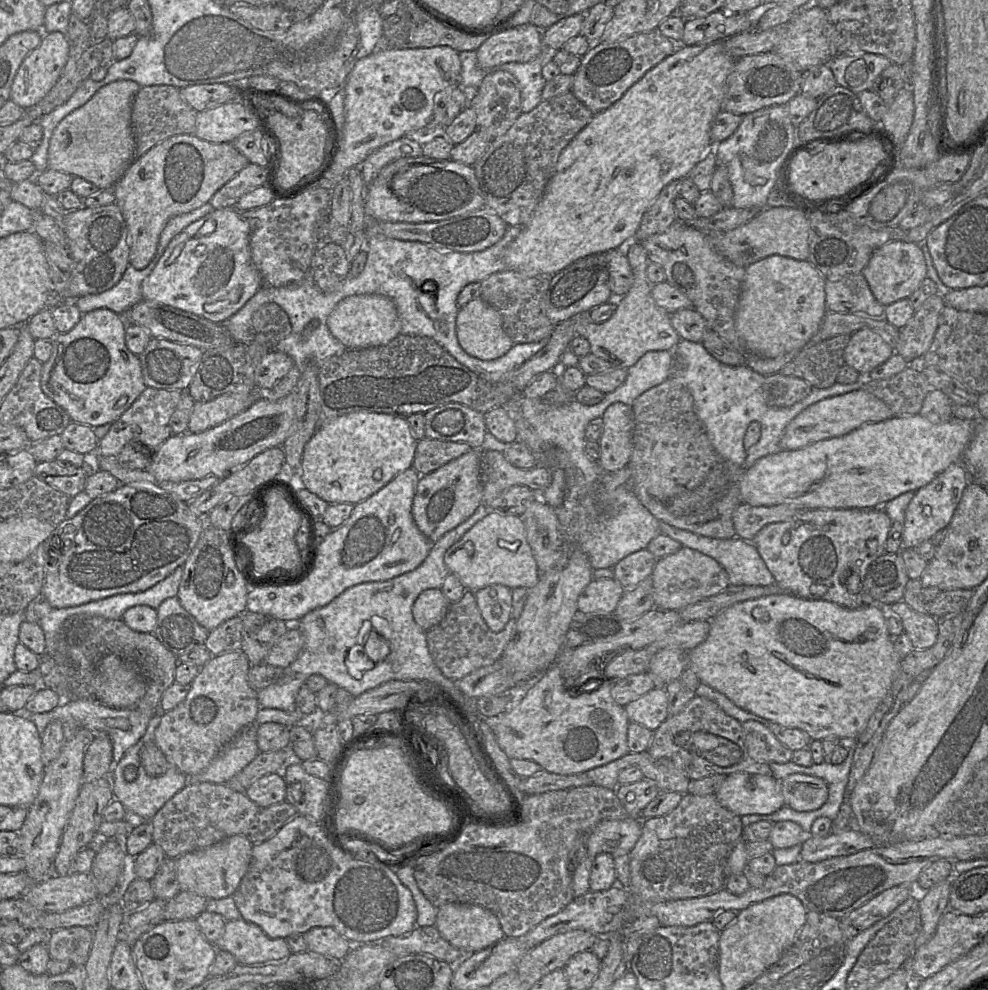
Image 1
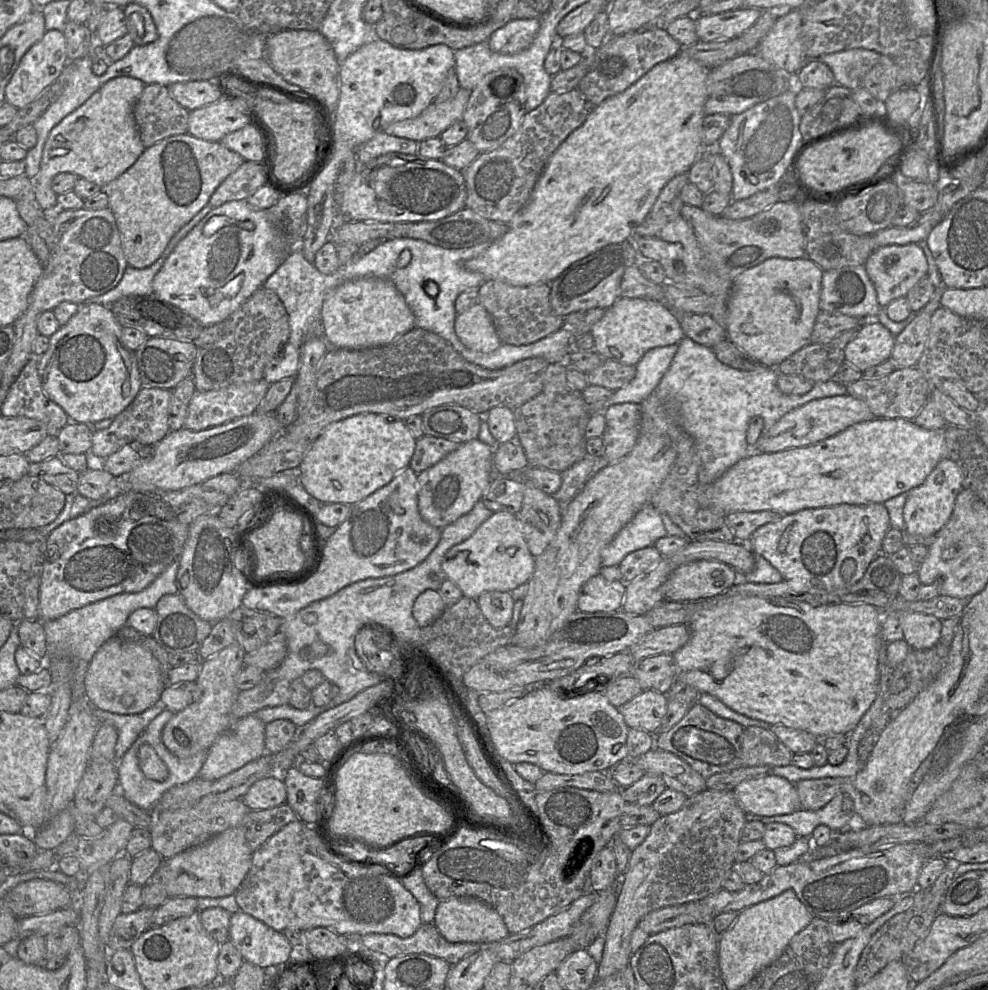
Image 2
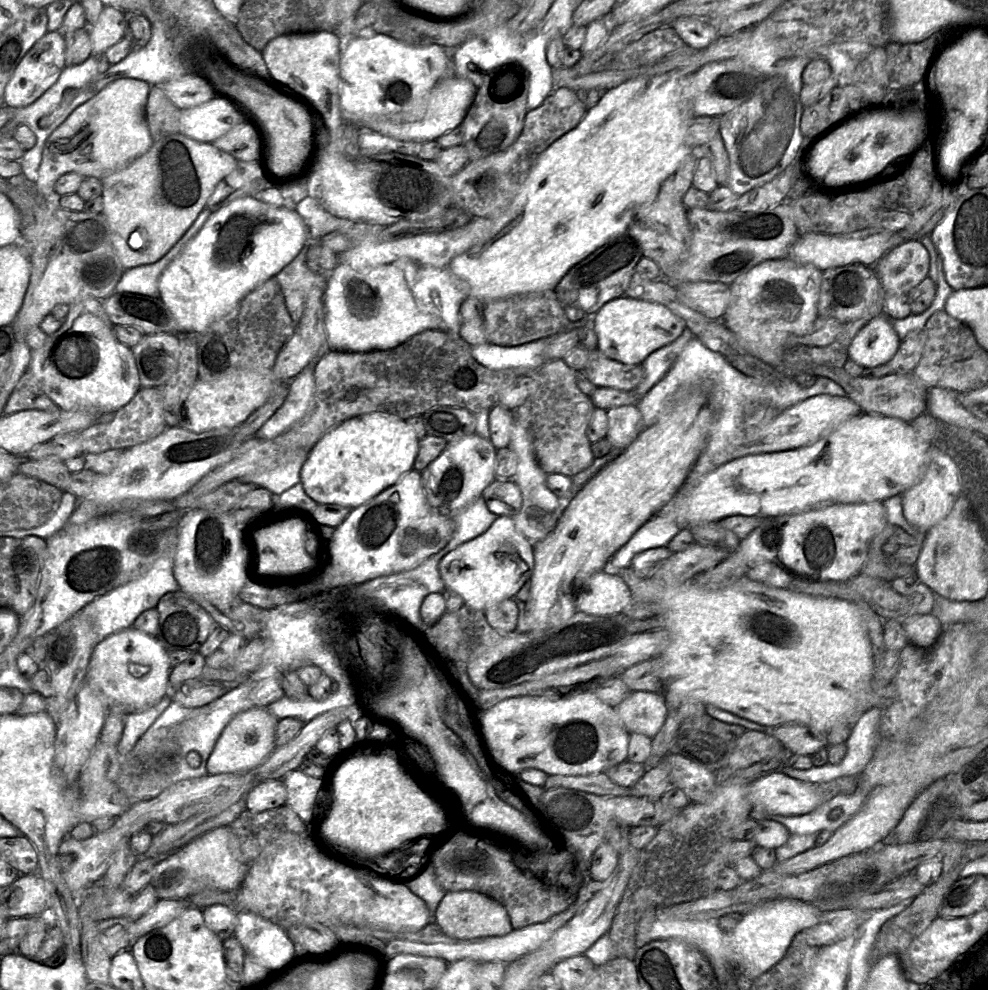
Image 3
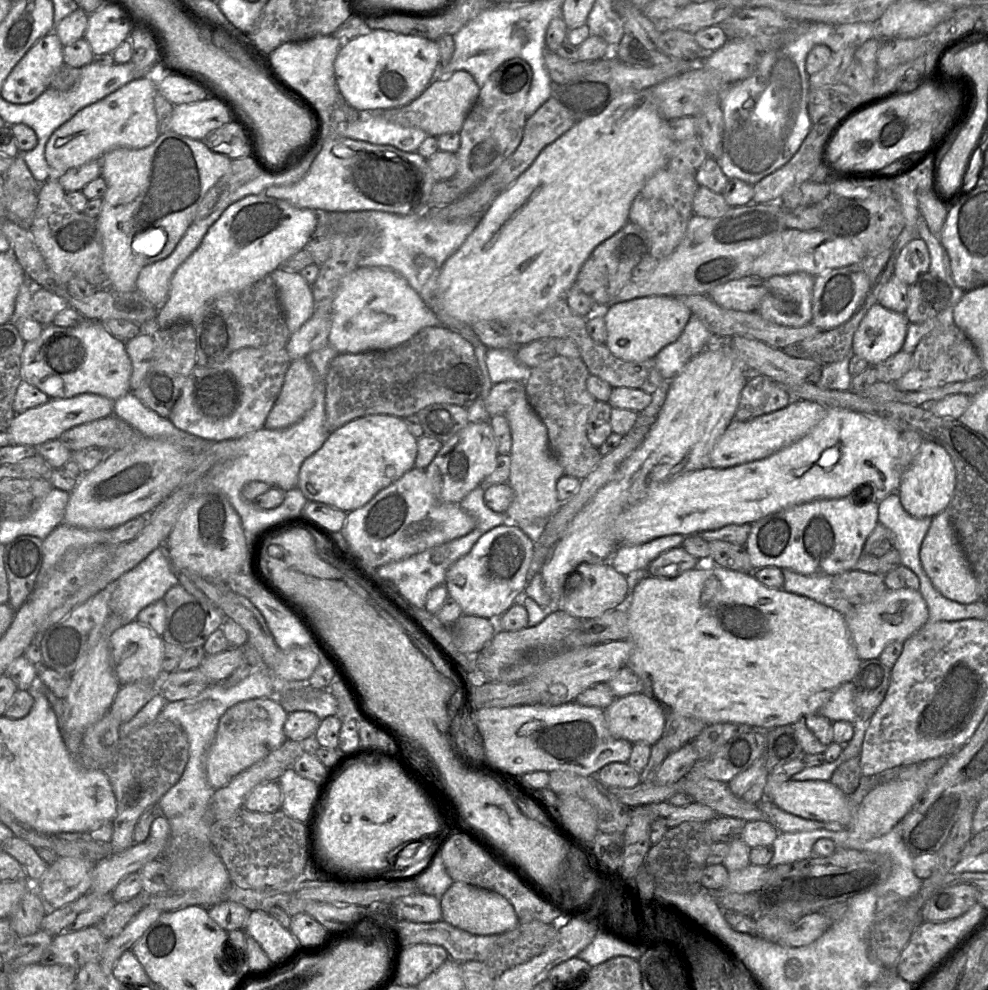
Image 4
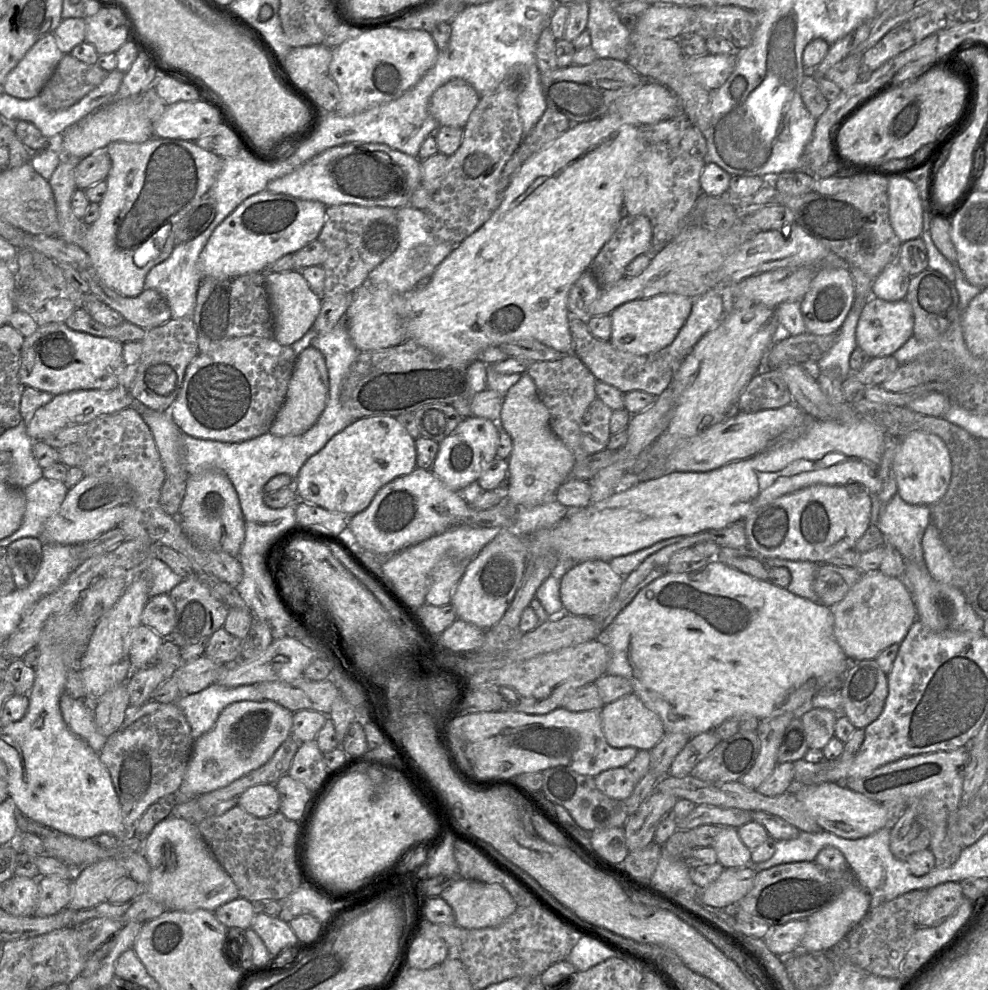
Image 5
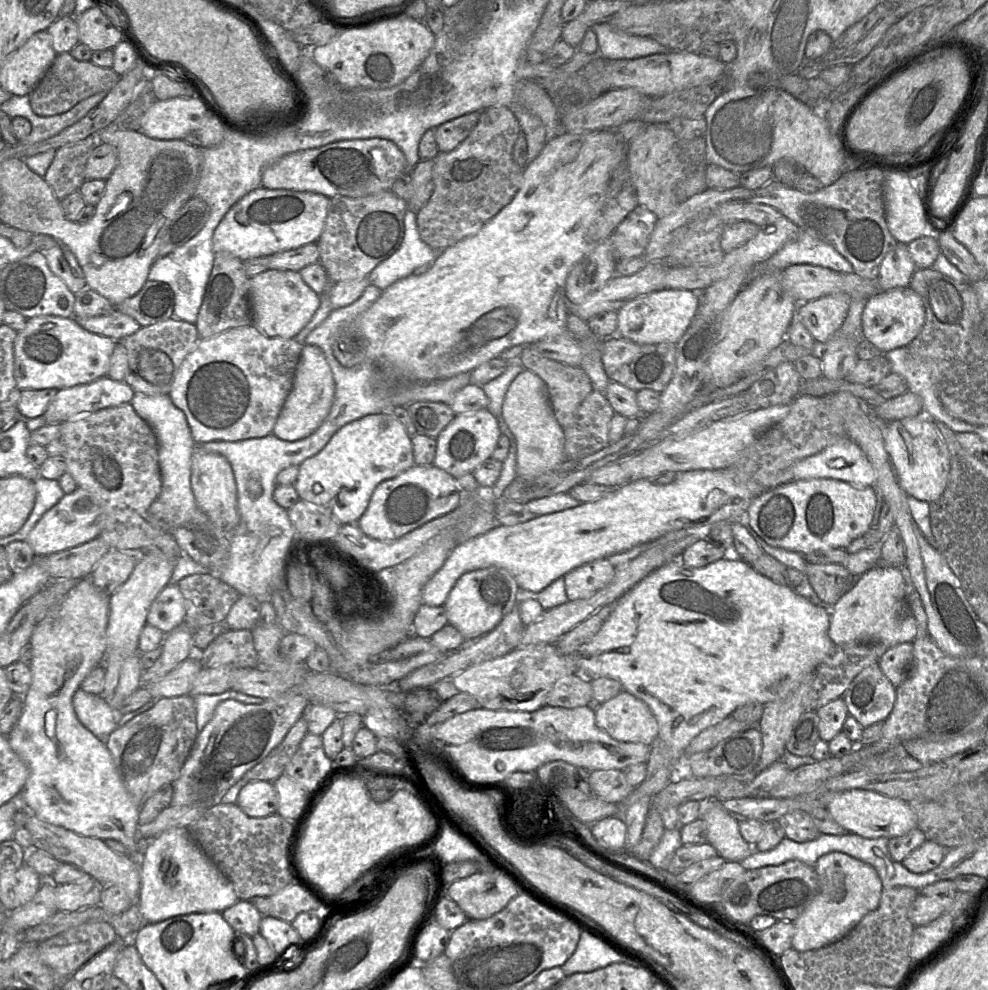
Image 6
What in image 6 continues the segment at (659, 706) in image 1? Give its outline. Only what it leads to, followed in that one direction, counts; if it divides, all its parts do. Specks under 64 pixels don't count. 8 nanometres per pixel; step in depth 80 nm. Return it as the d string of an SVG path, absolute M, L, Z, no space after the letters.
M622 691L611 700L595 706L597 726L611 738L651 746L658 739L658 723L650 708L632 694Z

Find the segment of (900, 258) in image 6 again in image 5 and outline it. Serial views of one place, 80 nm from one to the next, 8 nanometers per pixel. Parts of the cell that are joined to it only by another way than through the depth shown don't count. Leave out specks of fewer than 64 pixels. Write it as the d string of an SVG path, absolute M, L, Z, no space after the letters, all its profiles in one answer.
M891 262L874 279L871 287L873 297L894 302L906 298L910 275L897 262Z

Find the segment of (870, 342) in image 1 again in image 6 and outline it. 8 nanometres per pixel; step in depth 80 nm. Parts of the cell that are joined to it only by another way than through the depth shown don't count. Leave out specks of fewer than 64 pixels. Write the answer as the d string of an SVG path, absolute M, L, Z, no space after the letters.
M909 286L896 288L867 299L862 313L862 335L884 354L906 347L920 333L924 323L925 307L920 296Z

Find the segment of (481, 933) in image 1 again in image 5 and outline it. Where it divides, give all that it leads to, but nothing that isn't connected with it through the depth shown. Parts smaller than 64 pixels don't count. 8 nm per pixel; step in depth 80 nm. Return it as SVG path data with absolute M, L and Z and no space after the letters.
M460 879L445 889L440 897L453 909L455 923L464 929L482 929L502 924L517 909L510 893L499 884L483 883L471 879Z

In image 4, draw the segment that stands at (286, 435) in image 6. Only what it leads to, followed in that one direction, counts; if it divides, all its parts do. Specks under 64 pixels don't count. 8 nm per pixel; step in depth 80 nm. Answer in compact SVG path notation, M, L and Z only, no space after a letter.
M308 358L292 361L263 428L281 430L299 422L314 405L317 382L317 373Z

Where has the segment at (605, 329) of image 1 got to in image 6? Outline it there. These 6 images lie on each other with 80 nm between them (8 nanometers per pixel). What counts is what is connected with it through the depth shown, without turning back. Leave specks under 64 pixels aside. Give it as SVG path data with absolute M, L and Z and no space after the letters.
M665 289L638 297L617 311L616 335L639 344L677 343L684 335L699 308L697 293Z

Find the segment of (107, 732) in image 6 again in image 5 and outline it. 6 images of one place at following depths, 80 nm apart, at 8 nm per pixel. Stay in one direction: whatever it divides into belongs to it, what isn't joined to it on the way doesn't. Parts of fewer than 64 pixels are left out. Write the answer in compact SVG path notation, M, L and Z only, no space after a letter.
M64 693L59 705L68 728L86 741L94 751L99 752L105 746L108 738L97 730L93 704L85 698L73 698Z

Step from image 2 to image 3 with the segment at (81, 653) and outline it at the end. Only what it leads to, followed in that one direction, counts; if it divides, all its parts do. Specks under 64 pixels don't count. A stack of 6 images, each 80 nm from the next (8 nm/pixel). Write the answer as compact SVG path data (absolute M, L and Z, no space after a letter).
M173 544L164 551L143 576L97 598L80 610L79 614L90 621L97 644L117 632L133 627L136 618L142 612L156 608L159 600L166 593L180 591L180 586L173 575L174 556L175 546Z

